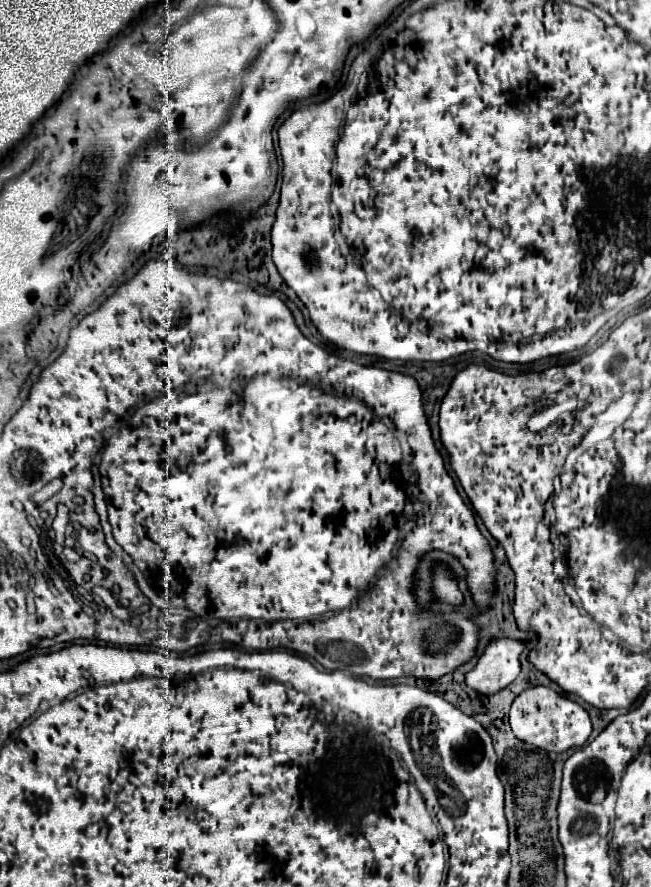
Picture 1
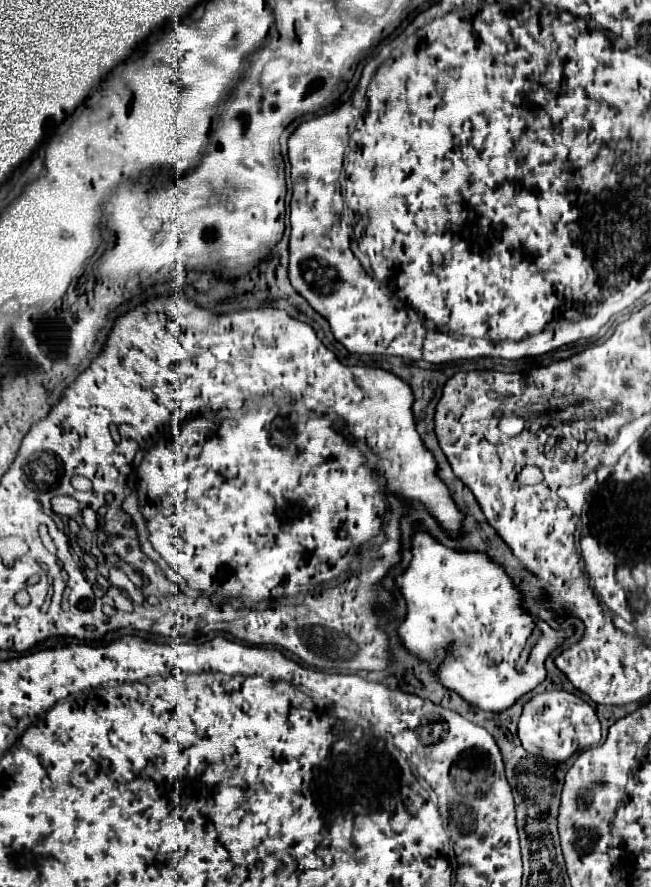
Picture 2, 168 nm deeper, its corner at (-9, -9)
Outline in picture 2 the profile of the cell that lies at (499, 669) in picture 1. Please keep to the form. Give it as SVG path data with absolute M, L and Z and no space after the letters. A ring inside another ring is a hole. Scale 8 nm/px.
M423 531L415 535L413 561L409 569L397 577L397 583L407 601L407 619L397 623L405 649L421 659L443 659L445 655L439 669L441 683L483 711L503 711L513 705L517 697L535 689L547 675L547 655L573 633L573 629L555 631L539 617L527 615L519 605L519 593L513 581L485 555L447 549Z

